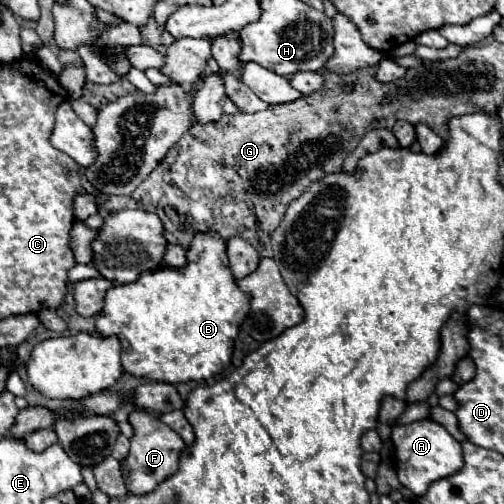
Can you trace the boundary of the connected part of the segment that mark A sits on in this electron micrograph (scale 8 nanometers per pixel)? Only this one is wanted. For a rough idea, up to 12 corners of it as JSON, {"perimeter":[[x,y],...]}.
{"perimeter":[[431,419],[393,427],[399,483],[423,495],[463,465]]}

